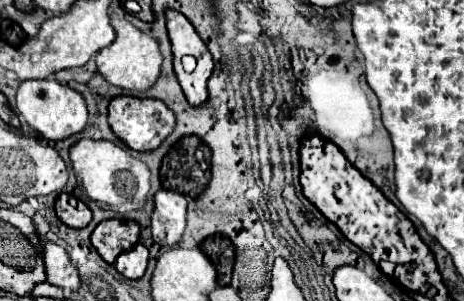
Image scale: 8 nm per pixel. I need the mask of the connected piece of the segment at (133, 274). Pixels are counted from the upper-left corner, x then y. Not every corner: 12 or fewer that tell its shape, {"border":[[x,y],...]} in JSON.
{"border":[[137,243],[117,257],[115,269],[127,279],[143,277],[147,247]]}

